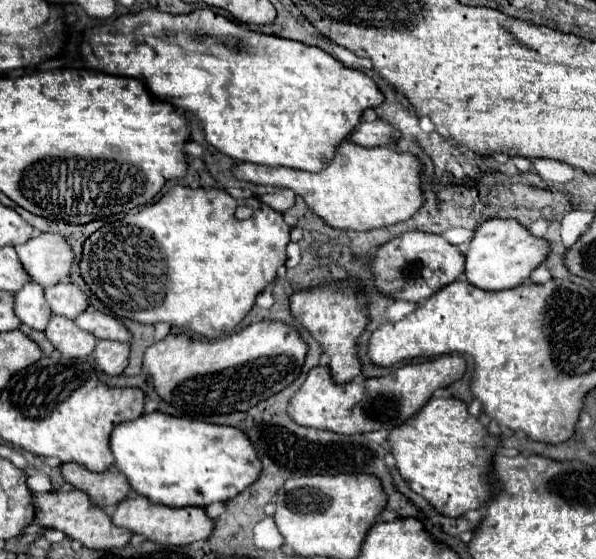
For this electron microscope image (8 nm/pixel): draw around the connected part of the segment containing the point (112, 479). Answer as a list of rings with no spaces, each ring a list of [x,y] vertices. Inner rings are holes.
[[[62,464],[62,474],[66,482],[70,482],[74,488],[88,492],[94,504],[106,508],[120,504],[130,492],[130,484],[126,484],[126,478],[118,474],[116,470],[106,472],[90,472],[88,468],[82,468],[82,464]]]

